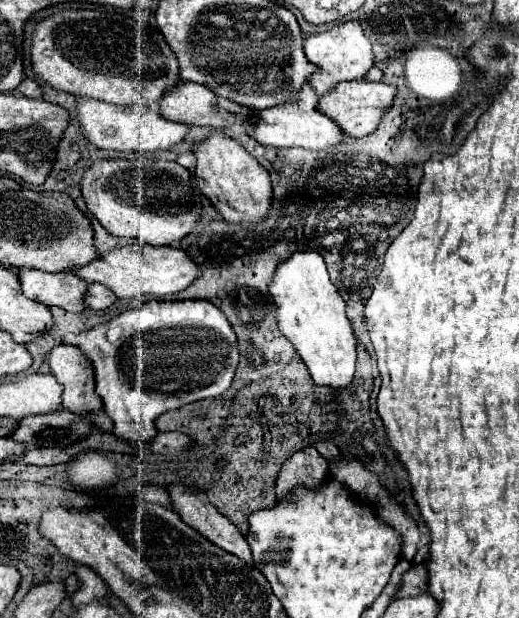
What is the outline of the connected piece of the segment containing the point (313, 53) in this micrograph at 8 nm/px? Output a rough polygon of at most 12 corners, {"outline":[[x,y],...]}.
{"outline":[[357,20],[305,38],[319,96],[375,62]]}

